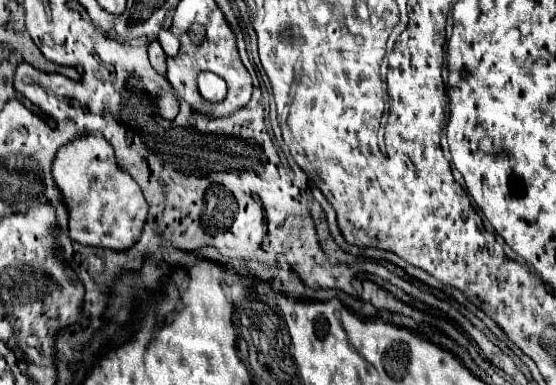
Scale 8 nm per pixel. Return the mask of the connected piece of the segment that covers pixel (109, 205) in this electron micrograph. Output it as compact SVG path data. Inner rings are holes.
M89 130L59 148L53 162L53 178L69 208L69 236L83 246L125 250L131 248L143 230L147 202L137 182L119 170L111 144L101 132Z

